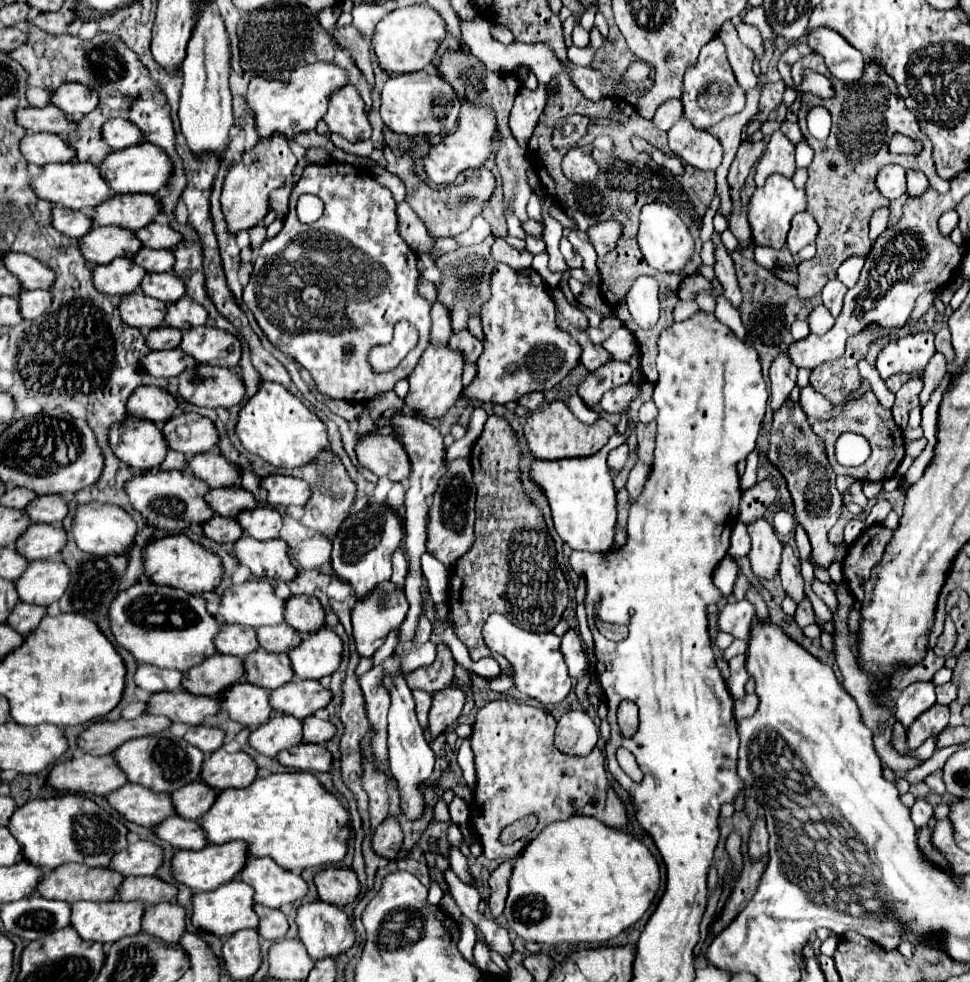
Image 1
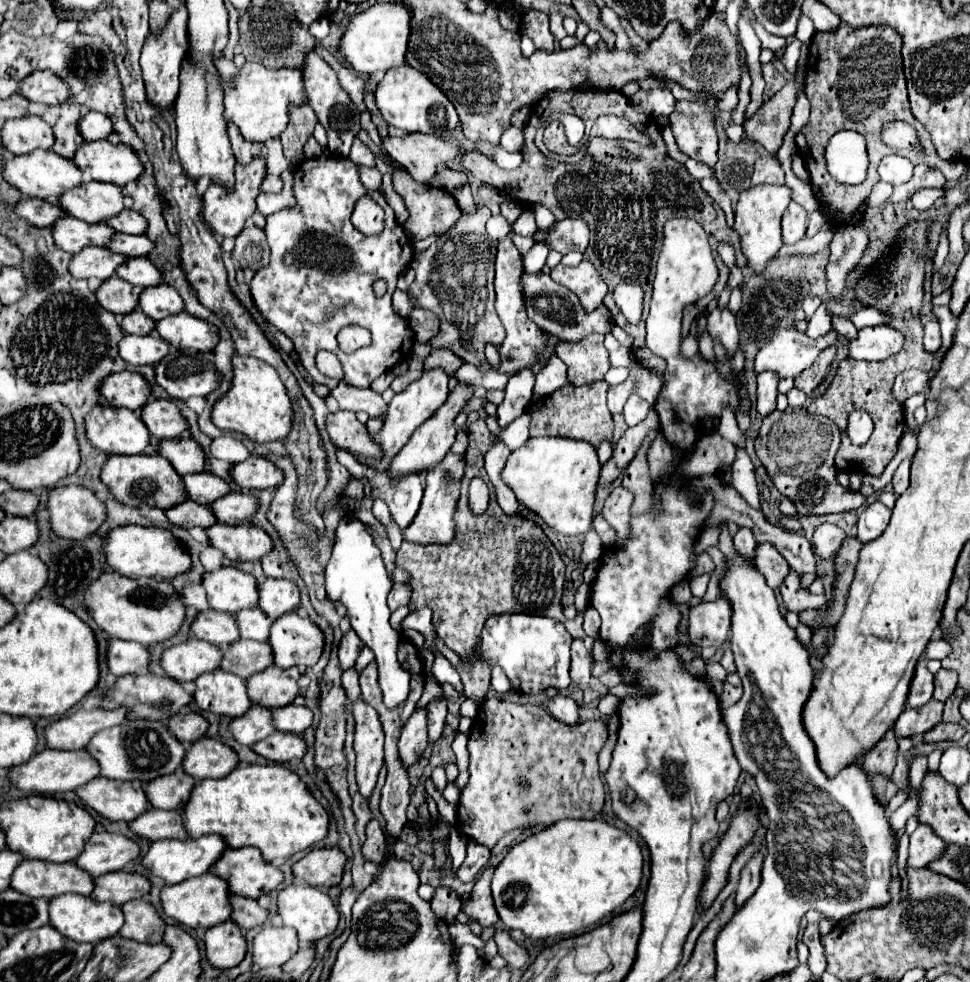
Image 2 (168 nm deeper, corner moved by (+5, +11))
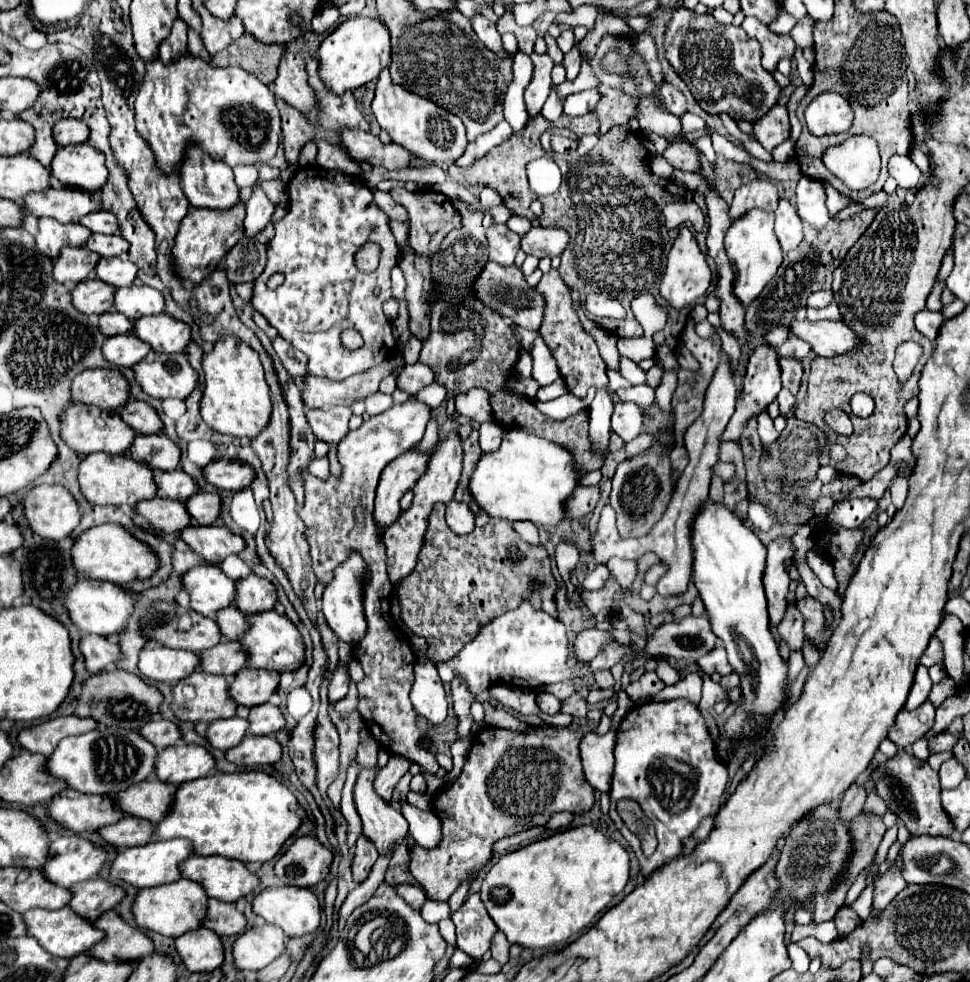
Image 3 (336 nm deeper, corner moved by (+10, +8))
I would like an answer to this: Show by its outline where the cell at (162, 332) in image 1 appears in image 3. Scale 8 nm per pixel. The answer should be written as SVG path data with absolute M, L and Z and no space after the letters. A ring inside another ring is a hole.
M109 311L107 315L101 315L99 329L101 329L103 335L107 335L107 337L125 335L125 333L131 333L133 323L131 323L125 315L119 315L117 311Z

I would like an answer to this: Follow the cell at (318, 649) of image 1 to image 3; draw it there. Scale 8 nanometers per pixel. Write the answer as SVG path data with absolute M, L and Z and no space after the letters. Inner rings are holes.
M265 611L263 615L249 615L251 619L251 631L247 631L247 637L241 639L241 645L249 657L247 667L251 669L267 669L267 671L295 671L305 663L305 643L295 627L285 615L279 615L277 611ZM283 653L285 653L285 665L283 665Z

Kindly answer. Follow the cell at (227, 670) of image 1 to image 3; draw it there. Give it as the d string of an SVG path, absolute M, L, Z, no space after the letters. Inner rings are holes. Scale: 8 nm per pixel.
M147 645L139 655L139 671L153 681L179 683L199 667L199 655L165 645Z

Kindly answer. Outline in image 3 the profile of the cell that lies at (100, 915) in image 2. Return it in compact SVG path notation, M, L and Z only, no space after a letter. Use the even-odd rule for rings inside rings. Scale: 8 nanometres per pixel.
M63 907L57 911L31 909L25 915L27 915L27 925L31 927L31 937L35 937L51 955L57 955L57 957L71 959L79 953L85 953L93 945L103 941L103 935L105 935L105 931L99 931L97 927L93 927L93 923L89 919L71 911L71 907Z

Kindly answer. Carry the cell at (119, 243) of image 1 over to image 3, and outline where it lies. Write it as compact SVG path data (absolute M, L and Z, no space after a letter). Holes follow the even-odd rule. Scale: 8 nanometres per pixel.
M39 219L39 233L35 235L39 251L43 251L47 257L57 259L61 253L61 247L71 245L71 247L83 247L85 241L89 239L91 231L79 223L69 223L63 225L55 219Z

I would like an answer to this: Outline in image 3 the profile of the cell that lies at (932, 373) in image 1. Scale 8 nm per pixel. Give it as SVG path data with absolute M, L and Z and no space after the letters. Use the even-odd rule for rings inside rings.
M923 309L923 311L919 311L915 315L915 327L917 327L917 331L921 335L925 335L927 339L931 339L931 341L937 339L939 327L941 327L943 321L945 319L943 319L943 315L939 311L927 311L927 309Z

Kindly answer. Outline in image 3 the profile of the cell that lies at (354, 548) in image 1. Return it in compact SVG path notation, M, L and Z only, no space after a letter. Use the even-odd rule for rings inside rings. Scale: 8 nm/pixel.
M351 551L351 555L347 557L347 561L343 561L341 565L335 567L333 573L333 581L325 587L323 591L323 615L329 623L329 627L351 647L355 647L359 643L359 639L363 639L363 635L367 633L367 619L365 619L365 609L363 609L363 593L365 593L365 581L369 577L369 567L367 561L363 559L363 555L359 551Z

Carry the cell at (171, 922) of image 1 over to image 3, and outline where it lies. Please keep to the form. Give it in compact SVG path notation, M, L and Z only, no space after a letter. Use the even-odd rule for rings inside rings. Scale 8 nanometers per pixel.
M113 909L105 911L93 925L105 931L105 939L89 951L101 961L137 961L155 951L153 941Z

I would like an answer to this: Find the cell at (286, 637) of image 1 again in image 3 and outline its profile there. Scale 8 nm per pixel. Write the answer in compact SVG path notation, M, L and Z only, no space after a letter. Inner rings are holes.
M227 607L227 611L219 611L217 623L221 627L221 633L227 639L235 639L235 641L239 641L249 629L247 615L243 615L237 607Z

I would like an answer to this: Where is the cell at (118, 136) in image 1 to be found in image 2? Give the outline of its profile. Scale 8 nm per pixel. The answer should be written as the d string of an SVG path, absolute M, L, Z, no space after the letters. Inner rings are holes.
M88 112L78 120L78 134L84 140L102 140L112 132L112 122L98 112Z

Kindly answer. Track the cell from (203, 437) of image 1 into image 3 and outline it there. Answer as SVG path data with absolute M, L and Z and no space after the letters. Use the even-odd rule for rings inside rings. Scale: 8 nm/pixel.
M131 399L125 407L121 407L119 415L137 433L153 435L153 433L161 433L163 431L163 421L161 421L159 413L149 403L145 403L145 401Z

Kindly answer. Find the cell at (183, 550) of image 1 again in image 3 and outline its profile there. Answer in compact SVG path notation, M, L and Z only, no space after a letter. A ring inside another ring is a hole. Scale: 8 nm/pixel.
M99 525L87 529L87 533L83 533L75 541L75 551L71 555L79 573L91 579L111 581L115 585L125 585L137 579L149 579L159 569L159 557L121 525Z

